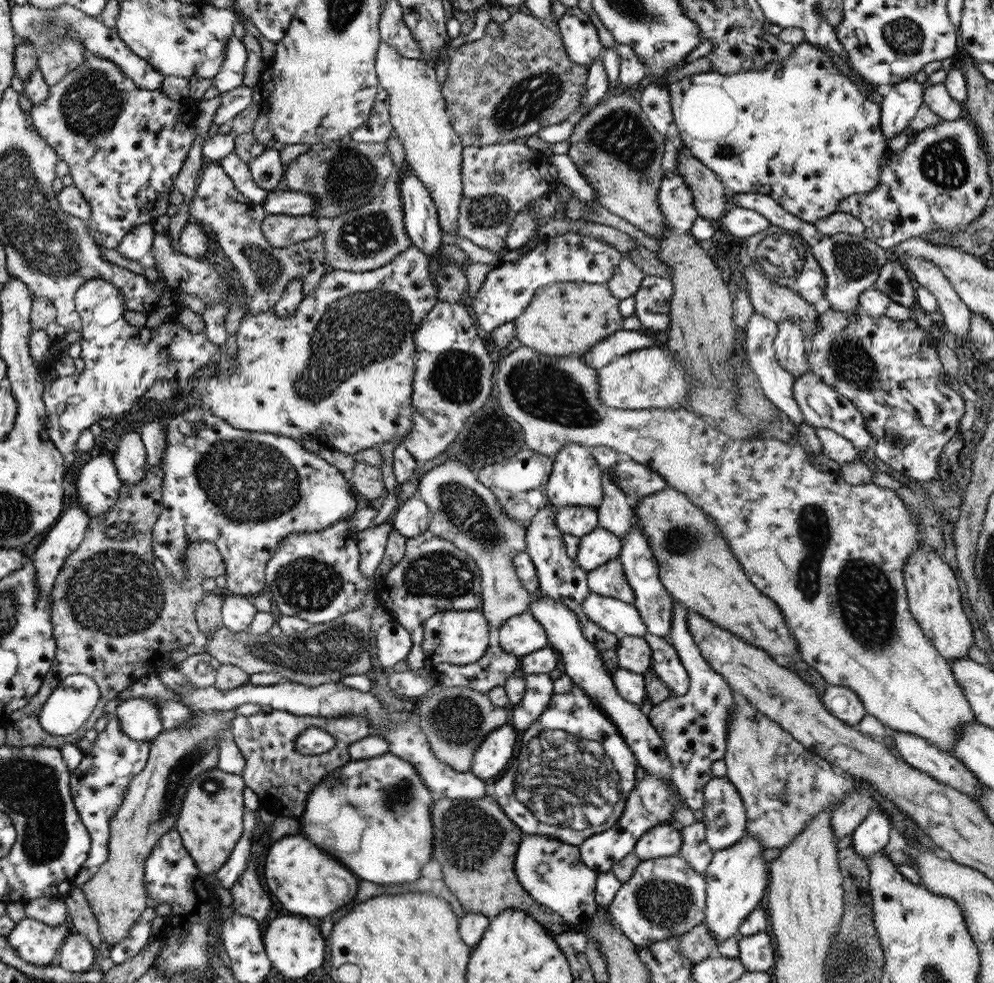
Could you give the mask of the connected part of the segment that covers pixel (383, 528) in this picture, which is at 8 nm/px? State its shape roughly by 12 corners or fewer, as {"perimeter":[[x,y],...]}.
{"perimeter":[[392,523],[358,533],[359,572],[375,577]]}

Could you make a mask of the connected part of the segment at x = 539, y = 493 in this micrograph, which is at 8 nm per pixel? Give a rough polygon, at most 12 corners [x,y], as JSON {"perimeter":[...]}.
{"perimeter":[[526,448],[476,476],[528,528],[549,502],[551,457]]}

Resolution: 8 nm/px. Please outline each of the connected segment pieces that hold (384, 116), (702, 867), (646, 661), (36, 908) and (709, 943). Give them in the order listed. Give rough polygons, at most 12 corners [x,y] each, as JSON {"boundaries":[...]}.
{"boundaries":[[[380,89],[368,123],[352,132],[356,142],[386,145],[395,130],[389,96]],[[706,825],[680,826],[684,857],[698,873],[712,862]],[[624,636],[614,649],[619,668],[642,675],[652,649],[644,637]],[[36,898],[26,917],[52,927],[69,925],[65,900]],[[703,923],[686,932],[679,953],[696,964],[714,955],[718,942]]]}

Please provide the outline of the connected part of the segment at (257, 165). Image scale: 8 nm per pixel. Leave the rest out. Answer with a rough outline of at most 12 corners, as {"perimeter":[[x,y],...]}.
{"perimeter":[[266,148],[249,166],[258,186],[282,187],[285,165]]}

